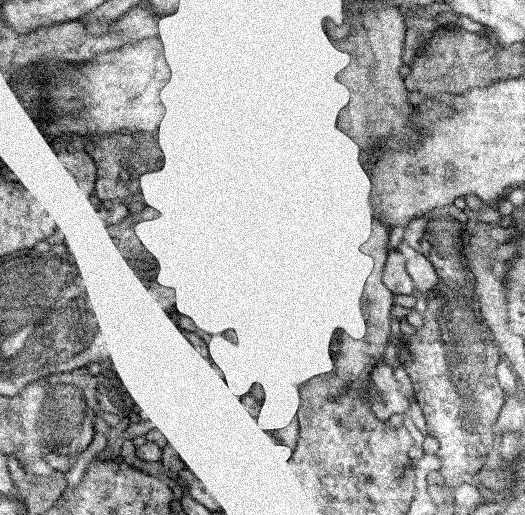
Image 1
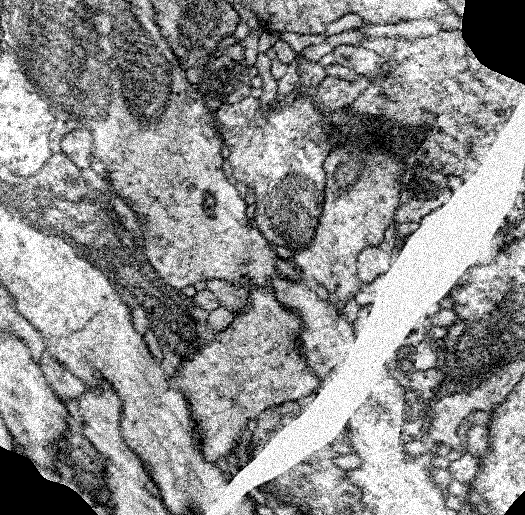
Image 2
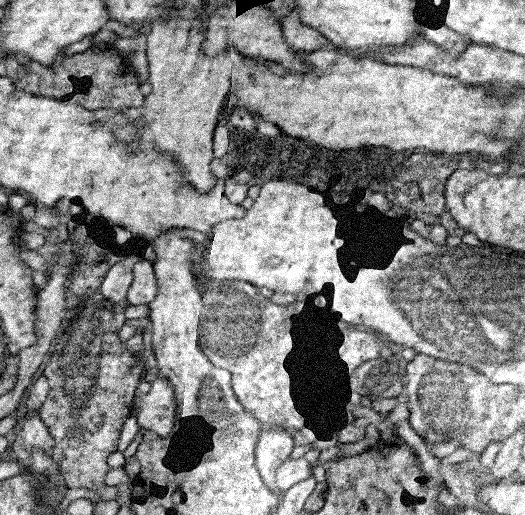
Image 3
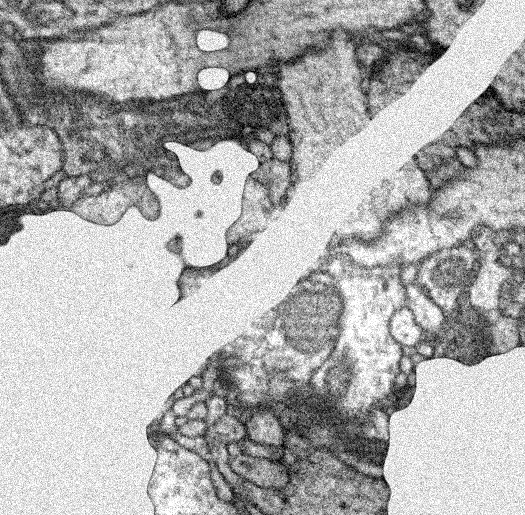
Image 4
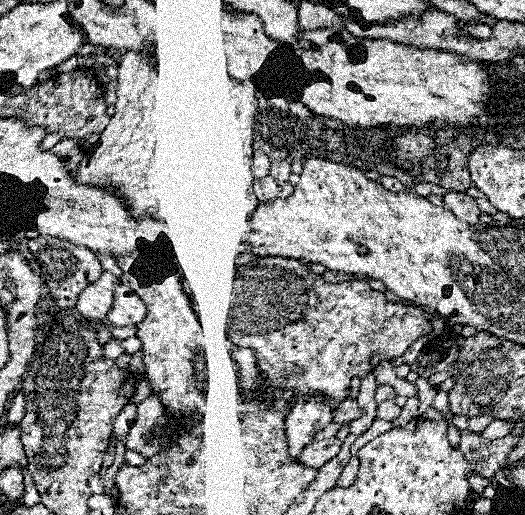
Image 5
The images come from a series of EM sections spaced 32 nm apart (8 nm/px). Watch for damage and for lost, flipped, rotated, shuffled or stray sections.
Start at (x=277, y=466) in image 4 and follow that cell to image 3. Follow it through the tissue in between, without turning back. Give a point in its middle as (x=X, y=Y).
(x=292, y=472)

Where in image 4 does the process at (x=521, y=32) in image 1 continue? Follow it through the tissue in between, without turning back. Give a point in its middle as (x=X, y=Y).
(x=516, y=60)

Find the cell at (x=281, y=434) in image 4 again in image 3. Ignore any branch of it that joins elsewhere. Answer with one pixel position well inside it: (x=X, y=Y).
(x=274, y=447)

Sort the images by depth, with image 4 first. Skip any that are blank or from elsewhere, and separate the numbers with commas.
4, 2, 5, 1, 3

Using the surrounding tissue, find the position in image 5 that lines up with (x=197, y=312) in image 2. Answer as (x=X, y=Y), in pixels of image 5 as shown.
(x=277, y=156)

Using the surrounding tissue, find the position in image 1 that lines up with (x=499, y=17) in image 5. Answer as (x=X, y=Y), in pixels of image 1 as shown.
(x=75, y=17)

